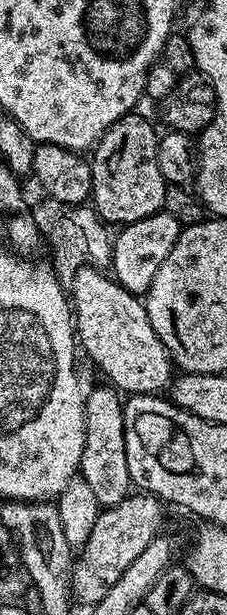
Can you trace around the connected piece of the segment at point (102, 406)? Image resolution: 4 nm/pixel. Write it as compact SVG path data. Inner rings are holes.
M102 383L99 389L85 394L84 407L84 451L80 476L92 486L99 506L115 505L131 496L132 484L125 455L123 398L119 390Z

